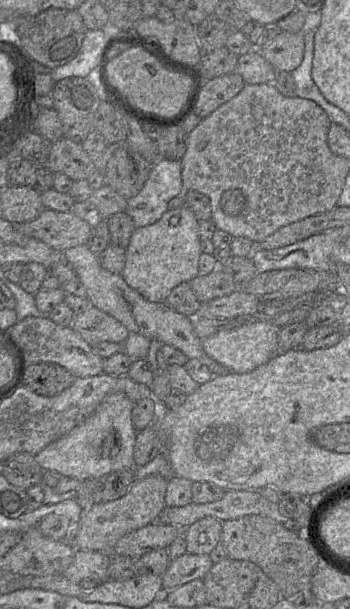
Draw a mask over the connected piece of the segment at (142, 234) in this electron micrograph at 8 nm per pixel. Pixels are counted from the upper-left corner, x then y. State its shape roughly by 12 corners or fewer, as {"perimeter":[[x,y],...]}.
{"perimeter":[[187,206],[136,228],[121,273],[163,303],[199,275],[196,215]]}

